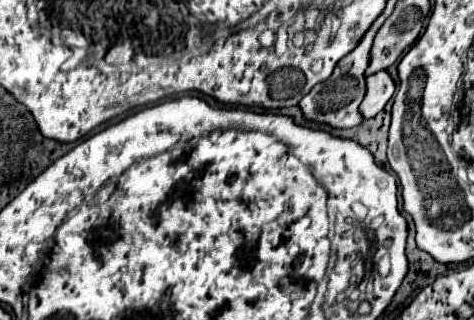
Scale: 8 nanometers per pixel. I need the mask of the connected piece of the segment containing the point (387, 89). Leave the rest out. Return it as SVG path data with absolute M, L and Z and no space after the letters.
M387 71L369 75L367 77L367 95L365 95L359 111L367 119L375 117L379 111L383 111L383 107L393 97L393 93L395 93L395 81Z

